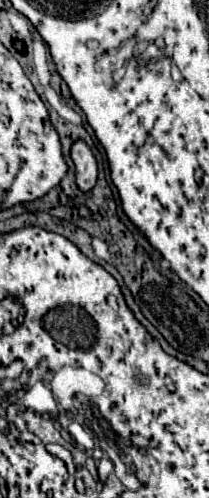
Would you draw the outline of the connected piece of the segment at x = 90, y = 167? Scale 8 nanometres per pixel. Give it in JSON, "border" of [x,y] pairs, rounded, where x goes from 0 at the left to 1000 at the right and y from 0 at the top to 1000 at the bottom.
{"border":[[[364,283],[344,291],[344,323],[364,331],[364,367],[383,376],[383,384],[431,384],[459,371],[459,355],[469,355],[469,331],[459,319],[431,303],[431,295],[402,283]]]}

